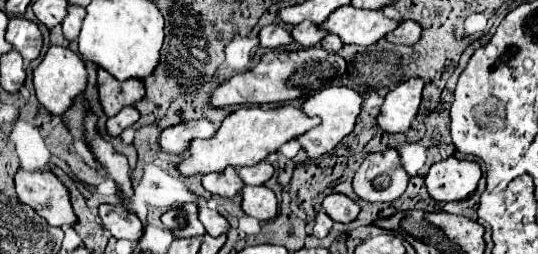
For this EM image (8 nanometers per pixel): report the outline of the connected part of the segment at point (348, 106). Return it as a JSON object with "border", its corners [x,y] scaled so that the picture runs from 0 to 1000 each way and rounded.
{"border":[[[615,339],[615,346],[600,346],[597,362],[574,378],[563,402],[559,433],[571,457],[593,457],[600,472],[600,488],[593,488],[582,512],[574,512],[574,520],[548,543],[559,567],[559,583],[571,598],[574,622],[593,622],[593,614],[615,598],[656,512],[660,472],[664,472],[667,433],[671,433],[671,378],[660,354],[645,346],[645,339]]]}

